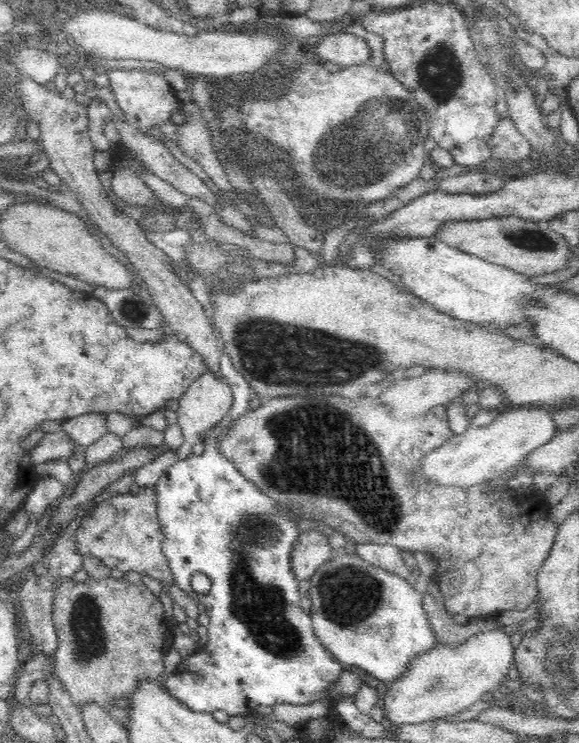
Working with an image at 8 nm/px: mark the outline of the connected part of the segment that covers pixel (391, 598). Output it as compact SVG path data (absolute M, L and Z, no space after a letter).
M342 554L331 558L320 567L310 580L312 627L321 643L344 667L352 665L362 668L372 678L389 685L398 680L398 676L404 676L408 664L414 658L436 646L436 635L422 607L422 594L418 593L408 580L368 564L358 555Z

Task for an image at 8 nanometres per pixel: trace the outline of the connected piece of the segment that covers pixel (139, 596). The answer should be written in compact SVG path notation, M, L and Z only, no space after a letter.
M112 576L107 577L106 579L96 580L90 579L86 580L83 583L74 583L72 579L59 579L54 584L54 606L52 608L53 612L53 621L54 626L56 627L57 637L58 637L58 648L53 655L46 655L42 651L34 651L29 657L24 658L22 663L21 670L16 675L16 678L13 680L12 684L12 694L10 697L12 708L18 706L27 706L30 705L30 687L36 680L42 680L46 676L57 676L57 679L63 684L63 687L70 693L72 702L80 709L84 704L92 704L95 702L99 704L102 708L110 709L116 706L116 700L118 698L129 698L134 694L136 686L140 680L158 680L163 674L164 670L164 655L168 652L173 646L173 631L169 627L169 619L164 616L164 607L160 602L160 597L156 596L146 585L134 585L130 581L115 580Z

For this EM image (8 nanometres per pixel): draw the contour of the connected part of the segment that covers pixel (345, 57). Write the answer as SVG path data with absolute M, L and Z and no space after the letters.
M335 33L320 38L314 54L320 61L339 64L344 69L368 64L370 45L360 36Z

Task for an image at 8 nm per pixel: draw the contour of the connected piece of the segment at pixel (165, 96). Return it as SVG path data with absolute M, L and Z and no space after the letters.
M120 68L106 73L110 80L110 90L114 93L119 107L130 124L147 133L148 128L169 121L176 107L174 97L176 91L168 85L162 74L142 69L122 70Z

